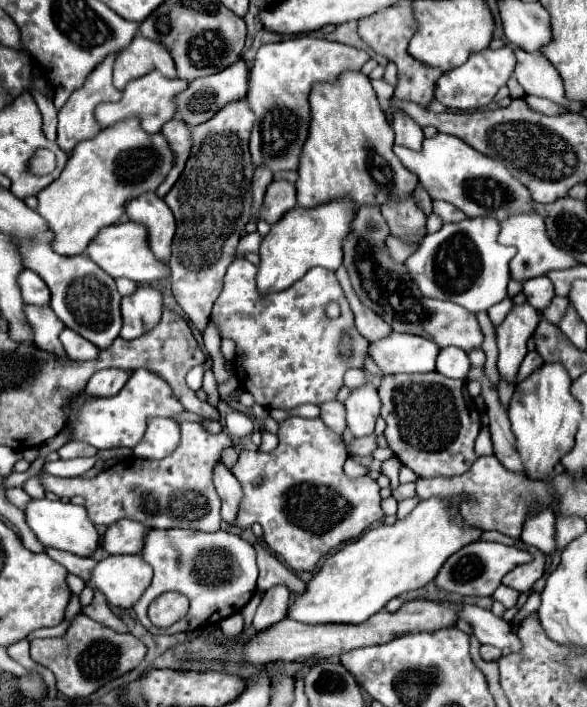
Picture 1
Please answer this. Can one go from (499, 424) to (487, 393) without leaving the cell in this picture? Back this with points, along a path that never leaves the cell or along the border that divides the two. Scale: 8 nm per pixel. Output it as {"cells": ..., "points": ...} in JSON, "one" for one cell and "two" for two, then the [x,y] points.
{"cells":"one","points":[[495,409]]}

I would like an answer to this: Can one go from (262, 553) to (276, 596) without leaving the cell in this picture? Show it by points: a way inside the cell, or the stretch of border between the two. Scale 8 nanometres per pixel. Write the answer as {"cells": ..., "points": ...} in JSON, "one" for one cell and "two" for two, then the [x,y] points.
{"cells":"two","points":[[262,593],[267,591],[267,589],[271,589],[271,587],[274,587],[275,585],[284,585],[292,591],[293,595]]}

